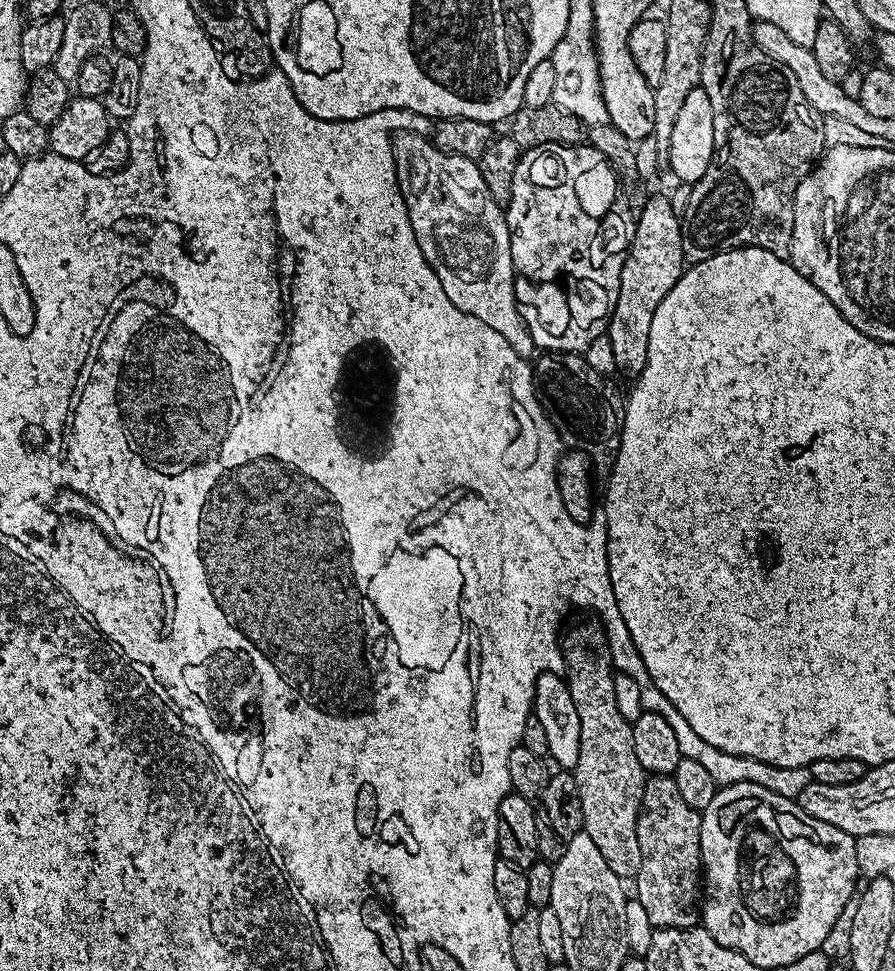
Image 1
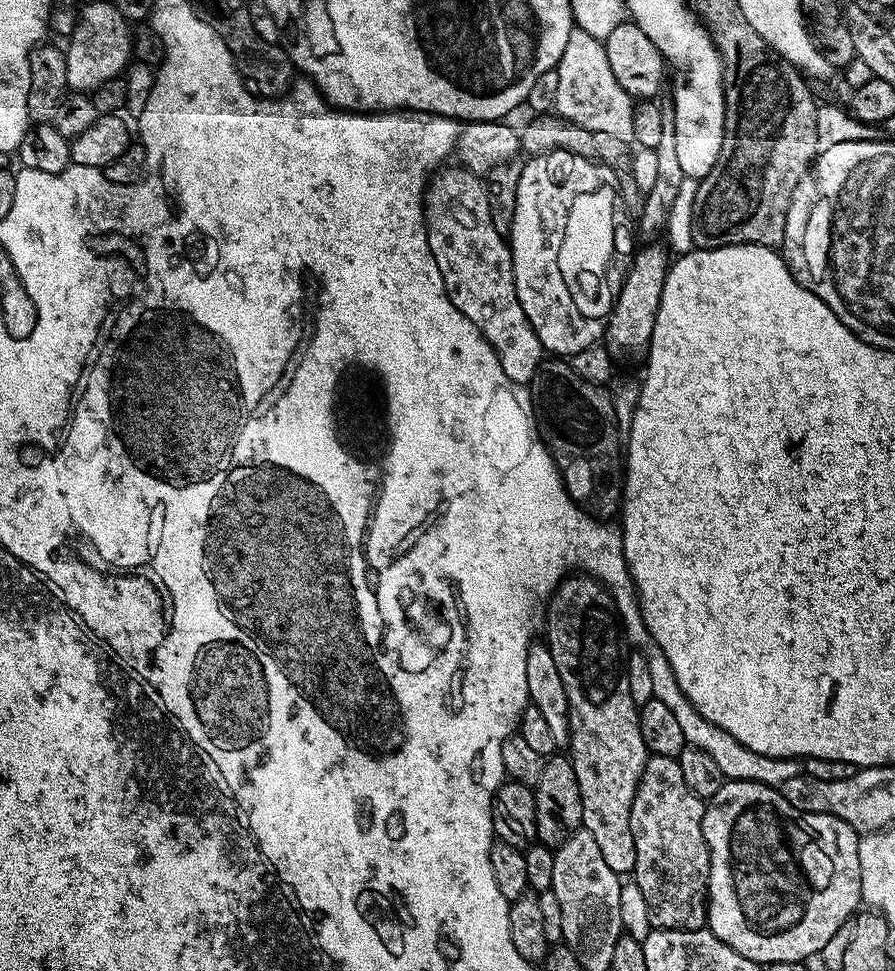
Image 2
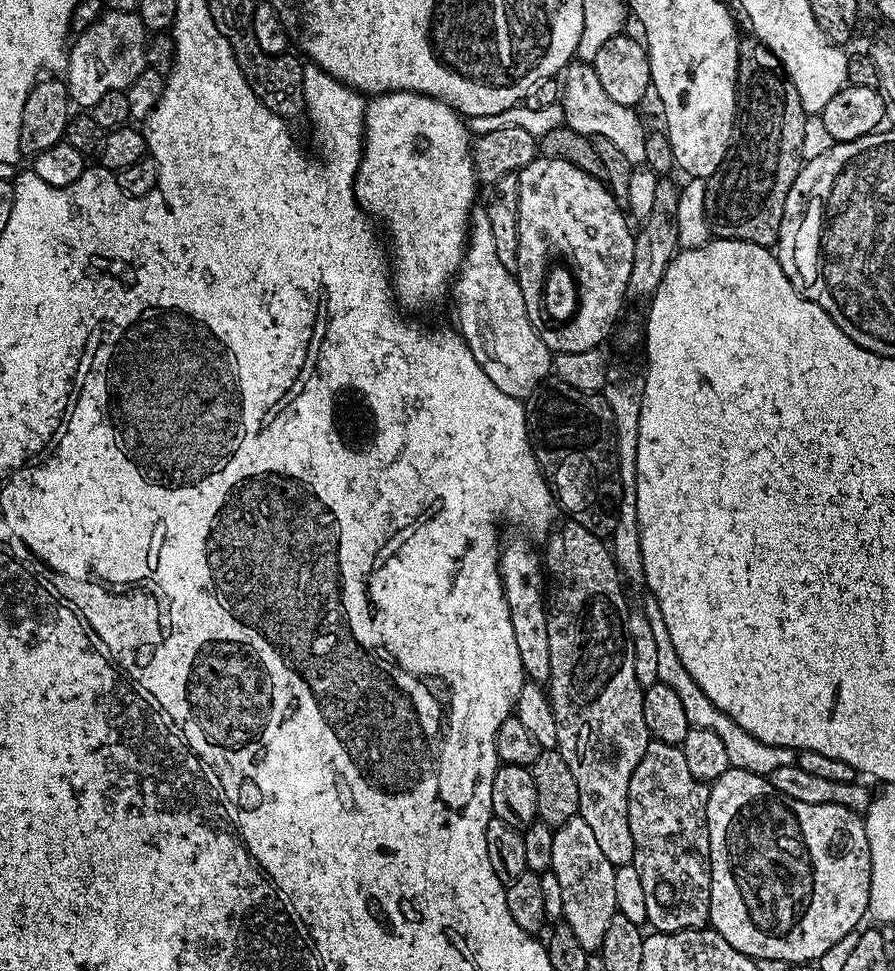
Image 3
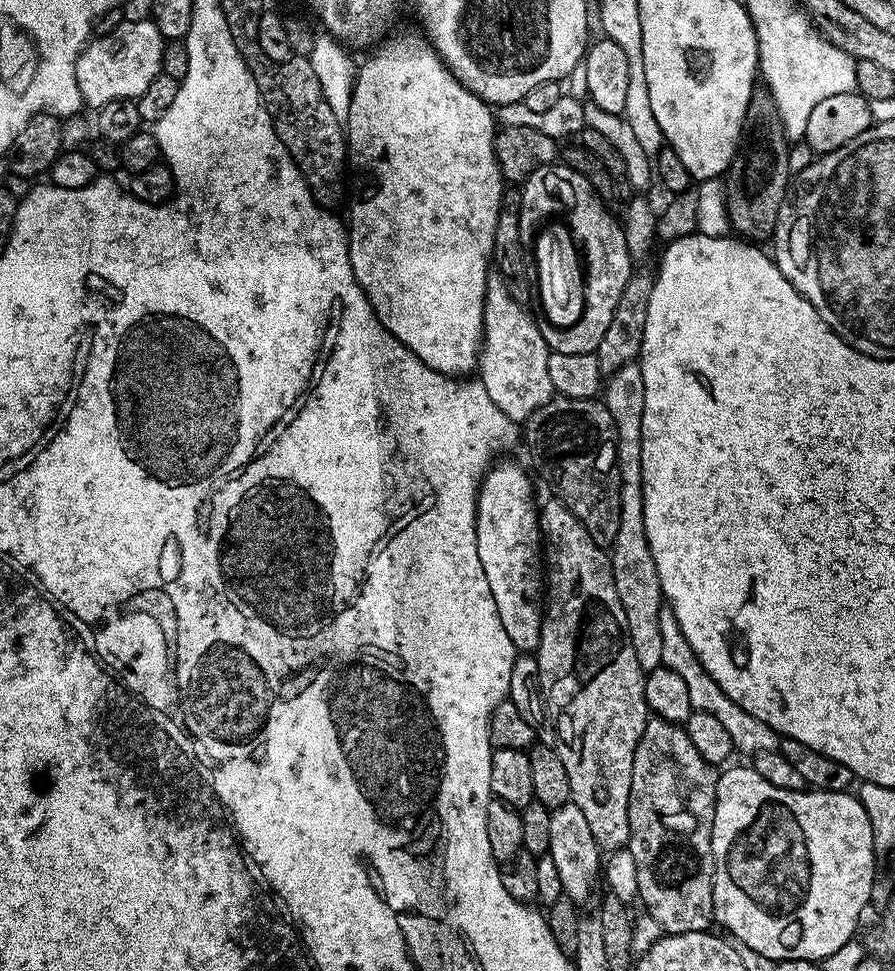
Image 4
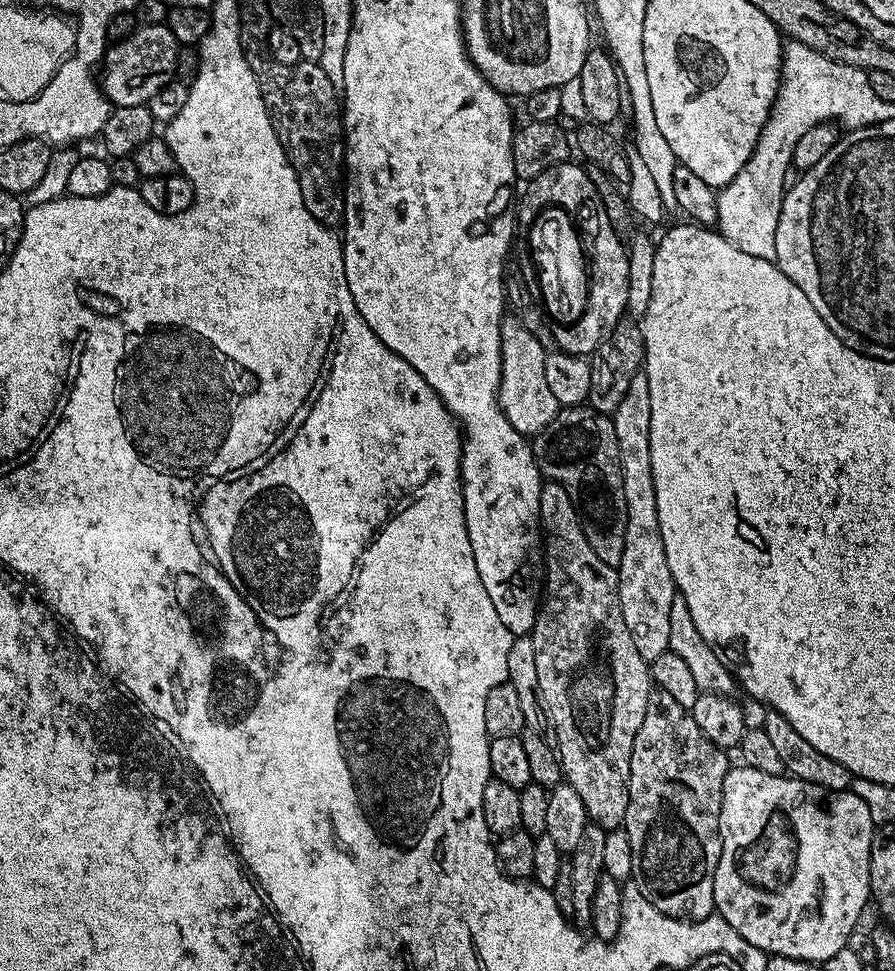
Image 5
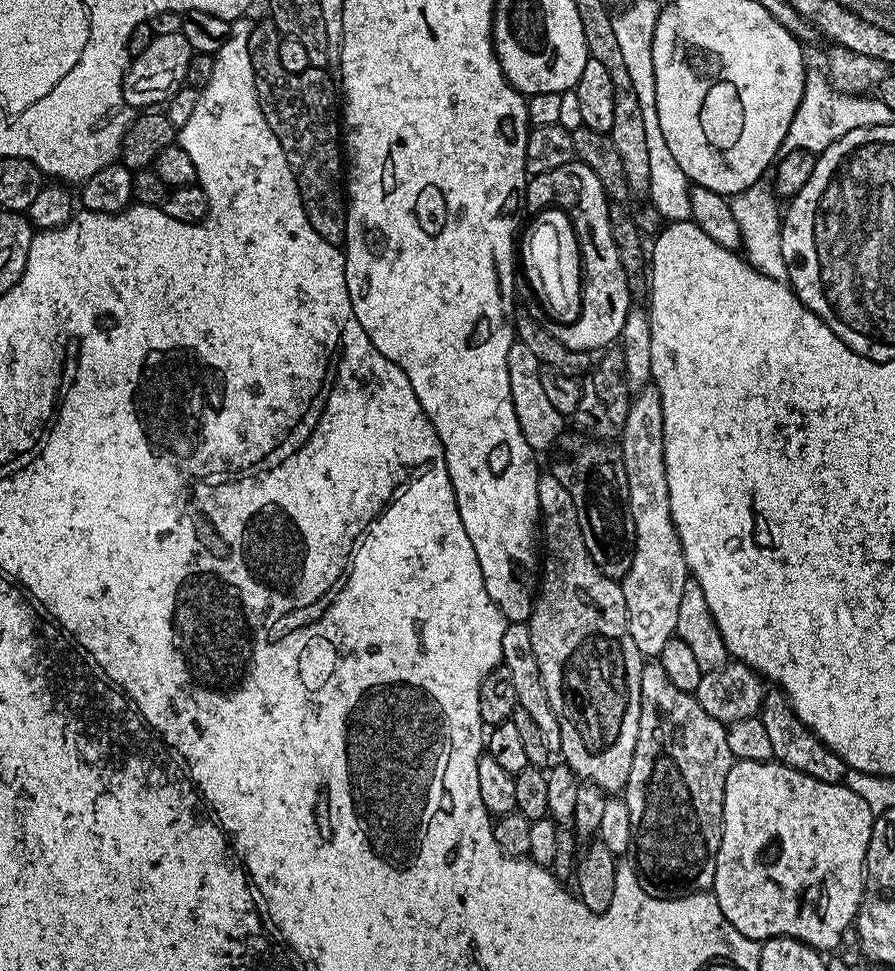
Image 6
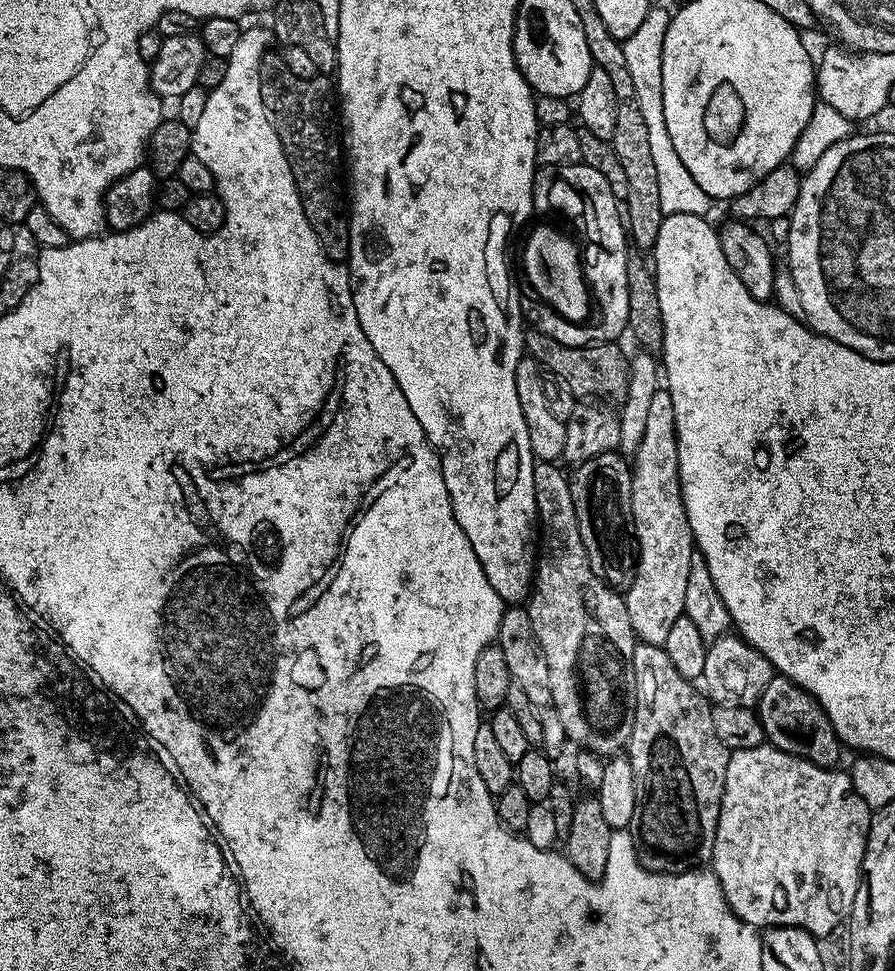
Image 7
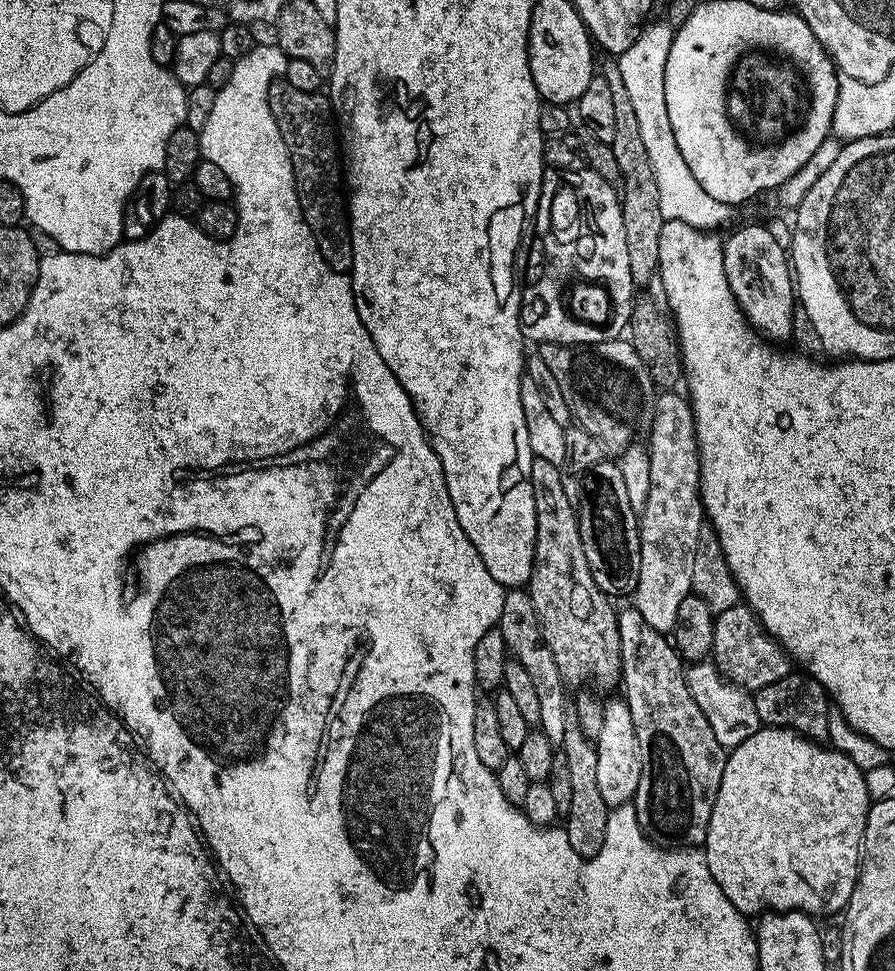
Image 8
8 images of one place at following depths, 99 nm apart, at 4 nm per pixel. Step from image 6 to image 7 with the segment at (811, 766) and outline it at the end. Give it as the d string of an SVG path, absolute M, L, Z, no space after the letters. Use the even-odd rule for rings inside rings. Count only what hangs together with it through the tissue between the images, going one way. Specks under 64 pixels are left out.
M773 675L770 686L766 686L760 695L758 715L765 741L778 750L794 754L806 762L814 762L814 766L836 768L839 765L842 745L834 726L830 726L830 718L826 718L819 702L790 678Z

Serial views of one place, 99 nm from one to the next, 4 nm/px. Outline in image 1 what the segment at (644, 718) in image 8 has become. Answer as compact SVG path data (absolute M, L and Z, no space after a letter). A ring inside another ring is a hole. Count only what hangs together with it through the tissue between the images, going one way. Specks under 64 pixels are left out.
M672 775L645 779L636 823L642 866L634 877L634 896L642 902L653 929L693 928L701 919L700 817L697 809L686 806Z

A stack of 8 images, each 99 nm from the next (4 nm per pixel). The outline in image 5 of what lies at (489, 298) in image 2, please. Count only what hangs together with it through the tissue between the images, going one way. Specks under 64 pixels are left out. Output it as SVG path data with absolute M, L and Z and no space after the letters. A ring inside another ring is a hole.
M505 318L500 327L500 408L506 414L510 426L526 438L536 436L560 411L562 405L550 394L550 385L546 382L544 357L546 350L522 322L515 318Z

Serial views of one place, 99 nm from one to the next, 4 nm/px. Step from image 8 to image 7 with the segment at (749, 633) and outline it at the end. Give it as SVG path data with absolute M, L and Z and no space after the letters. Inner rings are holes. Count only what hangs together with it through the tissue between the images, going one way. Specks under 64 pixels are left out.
M725 634L708 644L702 688L713 705L755 709L762 690L770 686L773 675L772 663L756 647L738 634Z

